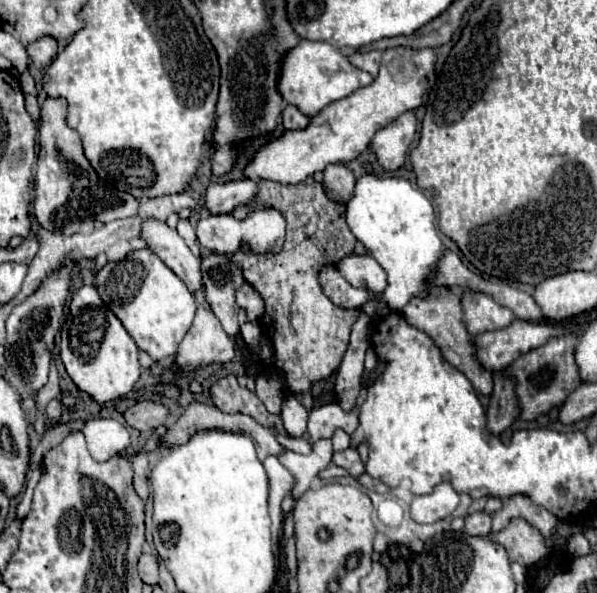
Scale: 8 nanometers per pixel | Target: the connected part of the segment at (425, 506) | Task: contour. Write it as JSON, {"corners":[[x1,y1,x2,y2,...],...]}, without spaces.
{"corners":[[440,483,428,495,412,497,410,515,416,523,436,523,454,513,458,507,458,493,450,483]]}

